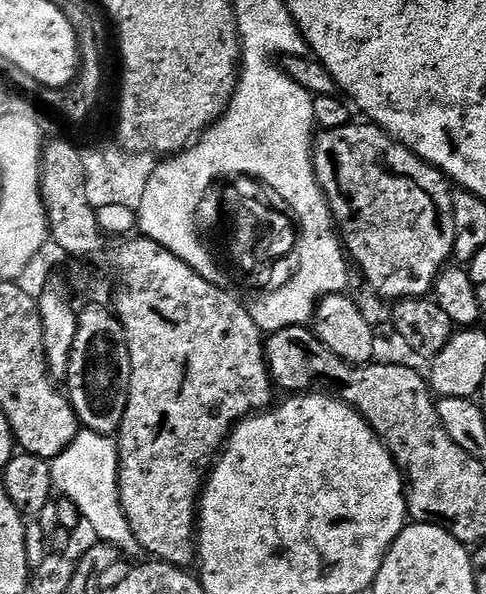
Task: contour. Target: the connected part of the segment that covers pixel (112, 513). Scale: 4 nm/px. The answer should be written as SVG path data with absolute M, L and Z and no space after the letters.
M80 430L71 444L52 460L50 466L52 486L58 492L60 490L60 494L74 497L82 518L97 533L98 540L114 544L126 554L139 555L142 552L120 507L119 451L118 444L110 436Z

